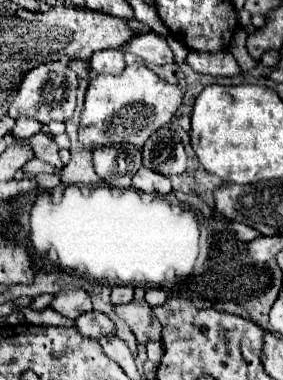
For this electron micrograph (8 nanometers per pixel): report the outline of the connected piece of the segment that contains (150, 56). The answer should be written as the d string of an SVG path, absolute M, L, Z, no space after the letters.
M146 32L136 36L134 40L124 46L124 52L132 52L140 56L146 64L172 64L174 52L170 50L168 42L162 36L156 36L154 32Z

